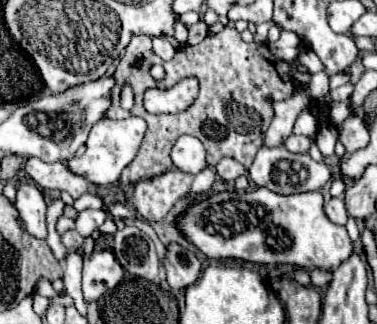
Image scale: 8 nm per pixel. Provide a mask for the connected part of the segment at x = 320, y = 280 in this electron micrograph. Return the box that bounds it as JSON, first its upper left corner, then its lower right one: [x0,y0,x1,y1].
[310,268,332,286]

